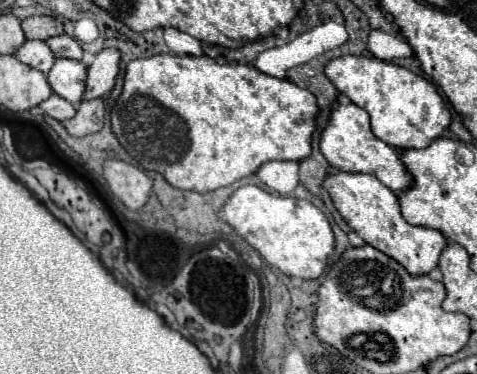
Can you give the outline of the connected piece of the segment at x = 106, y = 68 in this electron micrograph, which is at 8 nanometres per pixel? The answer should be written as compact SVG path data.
M103 49L95 57L93 65L89 67L87 91L83 99L99 99L113 89L115 79L119 75L119 61L121 61L119 49Z

